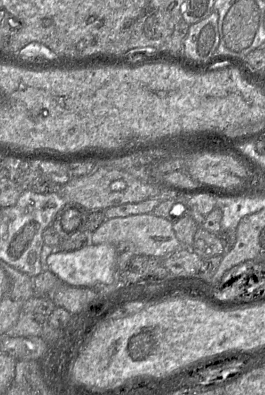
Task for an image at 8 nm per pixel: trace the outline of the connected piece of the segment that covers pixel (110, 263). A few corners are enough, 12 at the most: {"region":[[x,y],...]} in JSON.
{"region":[[116,247],[53,248],[47,264],[74,287],[117,280]]}

